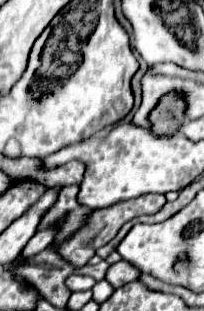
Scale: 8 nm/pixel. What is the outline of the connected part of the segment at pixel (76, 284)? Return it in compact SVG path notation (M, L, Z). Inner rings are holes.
M69 275L65 285L67 285L71 291L85 291L85 289L91 289L95 283L96 281L93 277L85 277L85 275Z

